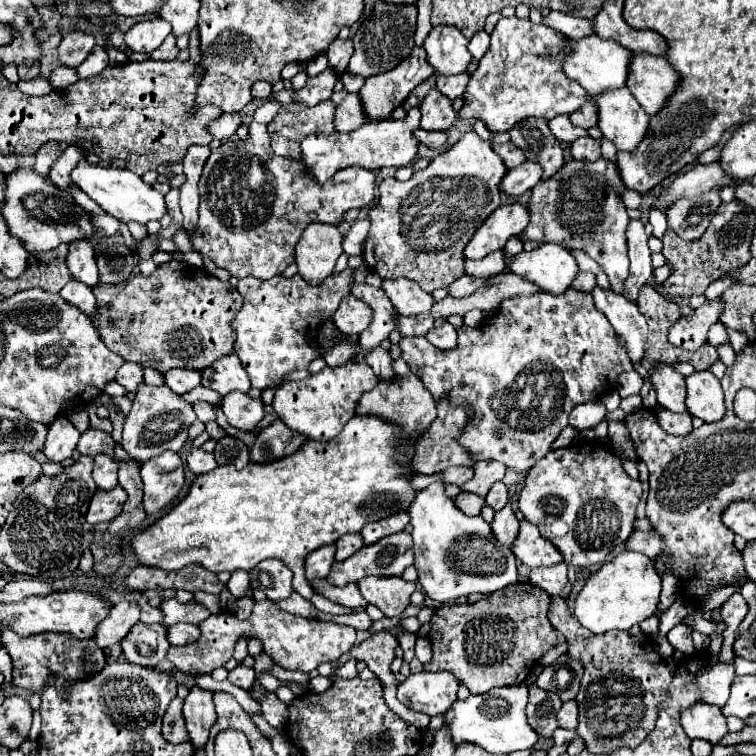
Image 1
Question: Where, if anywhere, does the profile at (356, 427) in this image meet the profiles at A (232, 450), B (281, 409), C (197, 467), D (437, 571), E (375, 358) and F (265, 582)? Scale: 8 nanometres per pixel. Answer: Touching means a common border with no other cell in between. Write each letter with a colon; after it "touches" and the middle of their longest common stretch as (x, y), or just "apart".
A: touches (233, 466)
B: touches (335, 436)
C: touches (208, 471)
D: touches (412, 501)
E: apart
F: touches (283, 563)

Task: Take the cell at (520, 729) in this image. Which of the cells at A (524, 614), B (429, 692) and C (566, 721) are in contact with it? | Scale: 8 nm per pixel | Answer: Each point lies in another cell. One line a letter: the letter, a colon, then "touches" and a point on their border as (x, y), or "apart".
A: touches (498, 686)
B: touches (449, 706)
C: apart

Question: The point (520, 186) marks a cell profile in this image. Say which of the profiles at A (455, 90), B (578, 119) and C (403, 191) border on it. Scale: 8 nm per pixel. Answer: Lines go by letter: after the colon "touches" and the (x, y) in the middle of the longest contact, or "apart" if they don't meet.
A: apart
B: apart
C: touches (501, 180)

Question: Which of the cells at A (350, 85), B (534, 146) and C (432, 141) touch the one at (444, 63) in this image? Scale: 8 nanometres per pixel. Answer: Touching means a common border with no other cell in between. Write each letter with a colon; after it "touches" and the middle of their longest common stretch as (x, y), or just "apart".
A: apart
B: apart
C: apart

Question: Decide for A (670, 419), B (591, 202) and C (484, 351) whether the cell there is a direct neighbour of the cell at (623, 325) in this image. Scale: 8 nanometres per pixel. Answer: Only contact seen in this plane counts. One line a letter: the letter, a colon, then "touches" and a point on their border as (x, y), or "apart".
A: apart
B: touches (617, 292)
C: touches (603, 314)

